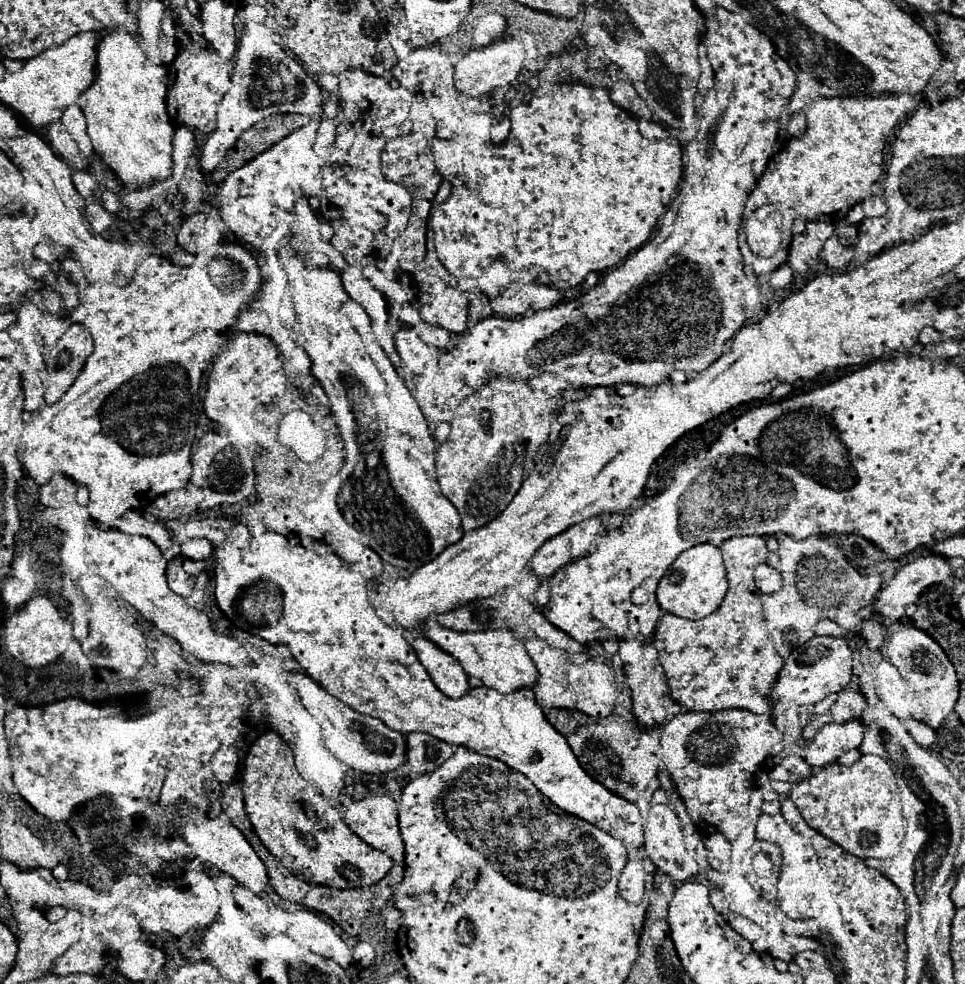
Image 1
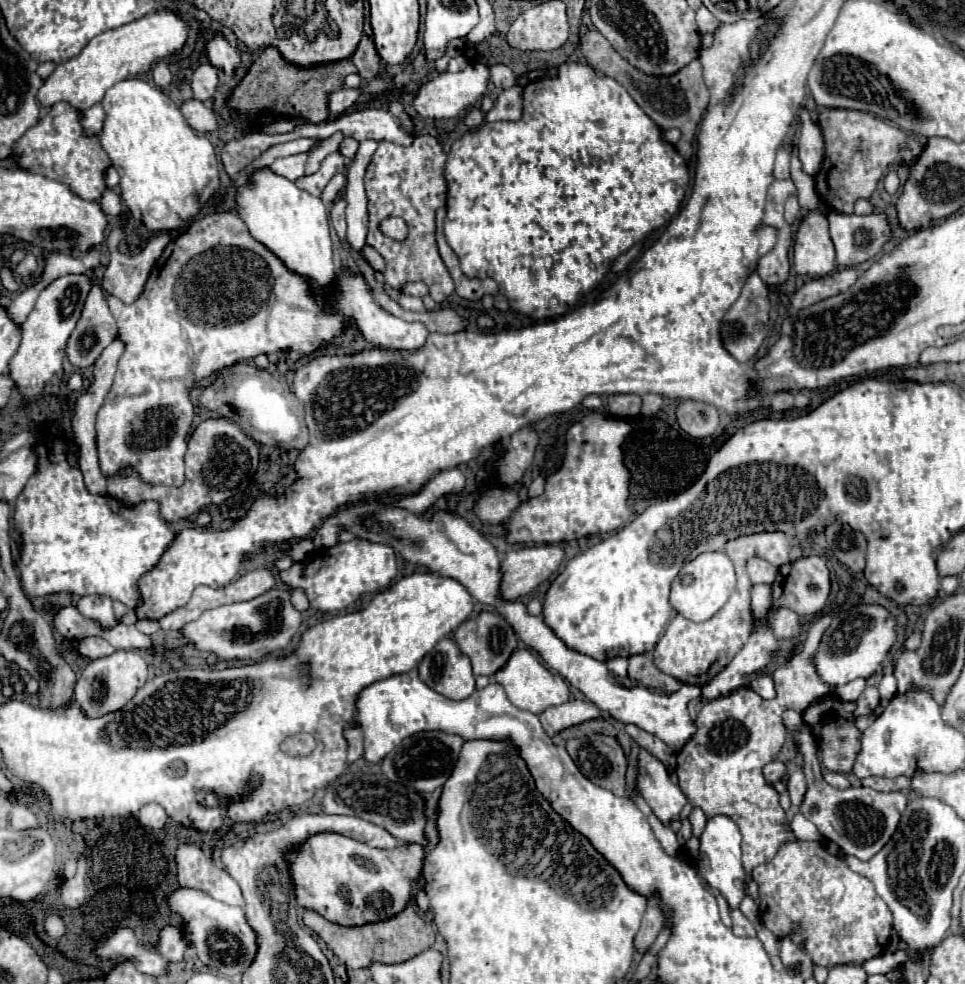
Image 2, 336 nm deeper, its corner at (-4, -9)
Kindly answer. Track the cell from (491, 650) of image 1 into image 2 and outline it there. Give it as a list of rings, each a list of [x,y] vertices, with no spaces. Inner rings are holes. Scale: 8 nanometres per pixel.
[[[518,649],[518,651],[514,651],[512,657],[510,657],[510,661],[506,663],[506,667],[500,669],[492,679],[504,687],[508,699],[510,699],[518,709],[530,711],[530,713],[534,713],[534,715],[540,715],[540,713],[546,711],[548,707],[562,705],[562,703],[566,703],[566,701],[572,699],[568,683],[566,683],[558,673],[550,673],[528,649]]]

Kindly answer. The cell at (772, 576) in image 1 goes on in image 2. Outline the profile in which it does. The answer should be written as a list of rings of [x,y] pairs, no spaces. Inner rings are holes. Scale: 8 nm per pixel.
[[[752,557],[748,561],[748,577],[752,579],[752,583],[772,583],[778,575],[778,569],[774,565],[770,565],[766,559],[762,557]]]

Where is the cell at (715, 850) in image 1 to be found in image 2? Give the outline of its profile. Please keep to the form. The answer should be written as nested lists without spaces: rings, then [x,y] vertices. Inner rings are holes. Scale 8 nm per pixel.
[[[714,815],[708,819],[704,833],[700,835],[700,855],[698,855],[698,869],[704,881],[712,887],[718,889],[720,895],[728,901],[730,909],[738,909],[740,901],[746,895],[746,871],[742,867],[742,851],[740,851],[740,829],[738,825],[726,817],[726,815]]]

